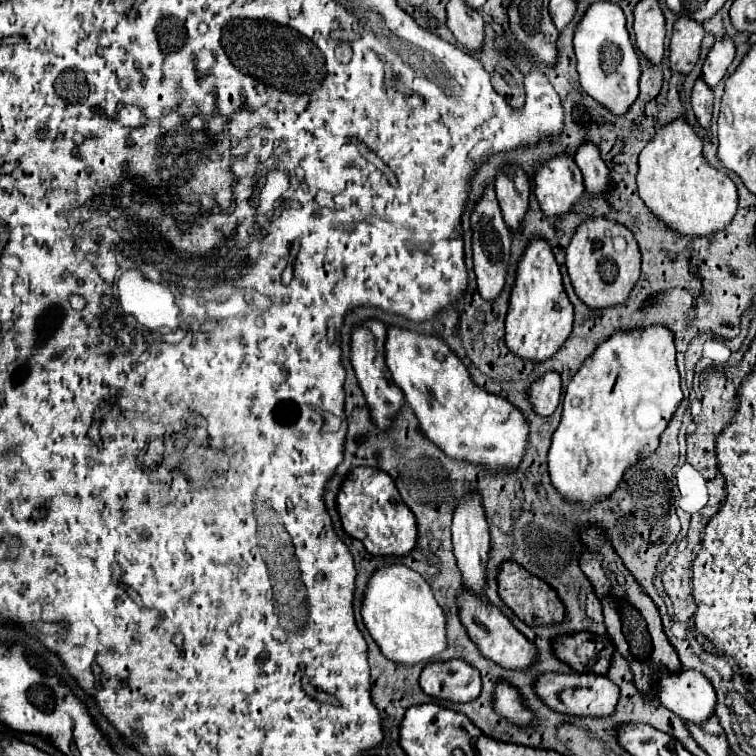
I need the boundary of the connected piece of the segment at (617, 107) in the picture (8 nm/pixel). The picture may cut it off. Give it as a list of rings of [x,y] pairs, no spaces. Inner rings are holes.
[[[611,2],[591,4],[583,20],[577,24],[573,44],[575,44],[575,56],[577,56],[579,82],[583,90],[593,100],[607,106],[613,114],[621,116],[625,108],[629,108],[637,98],[637,90],[639,90],[637,80],[641,76],[639,60],[625,28],[623,10]]]

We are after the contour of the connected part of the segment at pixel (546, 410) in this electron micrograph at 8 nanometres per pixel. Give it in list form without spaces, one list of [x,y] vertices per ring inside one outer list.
[[[557,372],[545,374],[541,380],[531,384],[529,396],[535,412],[539,412],[541,416],[551,416],[561,396],[561,376]]]

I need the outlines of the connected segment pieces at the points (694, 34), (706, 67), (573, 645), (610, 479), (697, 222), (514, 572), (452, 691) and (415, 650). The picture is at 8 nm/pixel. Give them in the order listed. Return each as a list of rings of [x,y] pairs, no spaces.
[[[679,18],[673,26],[671,36],[671,68],[679,74],[689,74],[697,60],[703,42],[705,30],[697,22],[689,22],[689,18]]]
[[[731,38],[717,40],[703,64],[703,80],[709,88],[717,86],[717,82],[725,76],[727,68],[731,66],[733,58],[735,58],[735,46]]]
[[[589,632],[561,636],[555,640],[555,654],[559,660],[569,664],[581,674],[601,674],[609,672],[615,646],[611,638],[597,636]]]
[[[663,326],[619,332],[605,340],[571,378],[563,416],[549,448],[549,478],[569,504],[591,508],[607,500],[641,452],[659,448],[659,438],[681,406],[673,334]]]
[[[685,122],[661,128],[639,154],[637,186],[645,206],[667,228],[681,236],[705,238],[727,230],[737,214],[737,188],[727,174],[711,168],[703,158],[703,142]]]
[[[505,562],[505,566],[501,568],[501,578],[497,578],[497,582],[499,582],[499,596],[525,624],[545,626],[545,624],[559,624],[565,620],[565,606],[559,600],[557,592],[543,580],[531,576],[527,570],[521,570],[521,566],[515,566],[513,562]]]
[[[461,660],[425,666],[419,682],[427,696],[453,702],[473,702],[481,692],[479,670]]]
[[[403,564],[385,566],[373,574],[365,590],[361,614],[383,656],[395,664],[429,664],[435,660],[433,656],[447,648],[445,614],[441,606],[437,604],[429,584],[421,578],[421,574]]]

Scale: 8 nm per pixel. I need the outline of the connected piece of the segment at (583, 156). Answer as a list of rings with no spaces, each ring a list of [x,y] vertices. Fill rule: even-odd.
[[[585,144],[581,146],[581,150],[577,150],[575,162],[583,174],[587,194],[603,196],[611,186],[611,176],[605,162],[599,156],[599,150],[593,144]]]

